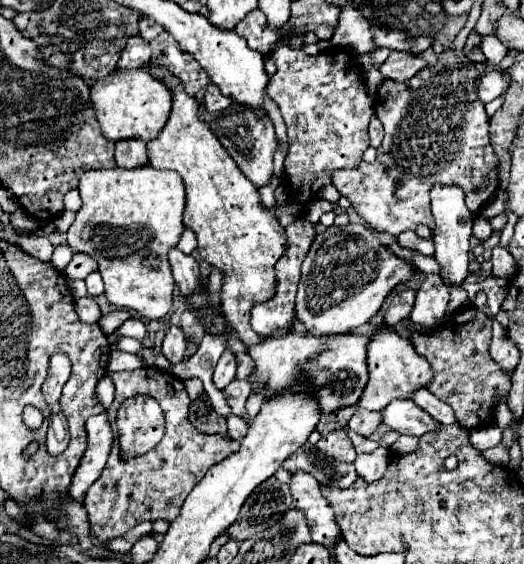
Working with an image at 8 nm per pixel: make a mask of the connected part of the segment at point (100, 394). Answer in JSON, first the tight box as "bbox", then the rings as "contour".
{"bbox":[95,371,115,405],"contour":[[[107,371],[107,373],[99,379],[99,383],[97,383],[97,387],[95,387],[95,395],[97,395],[97,399],[99,399],[103,405],[111,405],[111,403],[113,403],[113,393],[115,393],[115,387],[113,387],[113,381],[111,381],[111,373]]]}

